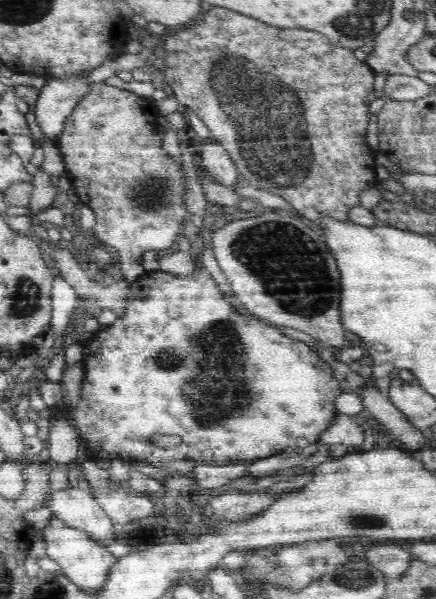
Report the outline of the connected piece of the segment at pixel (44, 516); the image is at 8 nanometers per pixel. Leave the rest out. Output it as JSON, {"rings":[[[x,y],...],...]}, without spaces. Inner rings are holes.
{"rings":[[[65,489],[62,491],[52,491],[48,506],[38,508],[37,512],[29,512],[29,524],[37,530],[44,529],[52,517],[60,518],[67,527],[78,528],[89,535],[91,540],[101,545],[108,545],[114,542],[114,524],[105,514],[101,505],[94,499],[92,493],[83,492],[81,489]]]}

